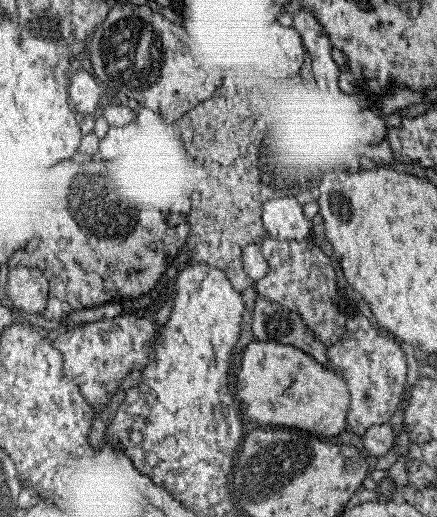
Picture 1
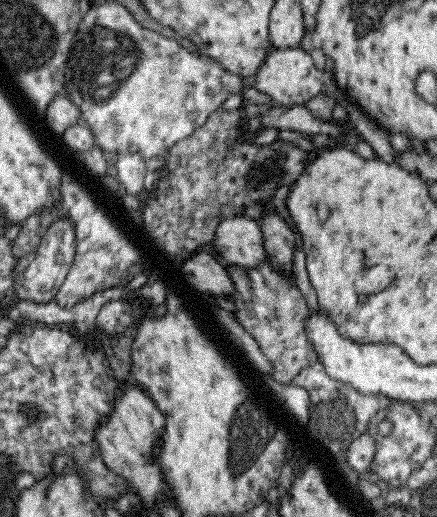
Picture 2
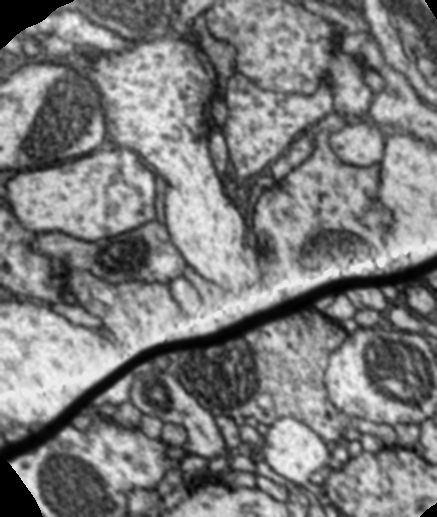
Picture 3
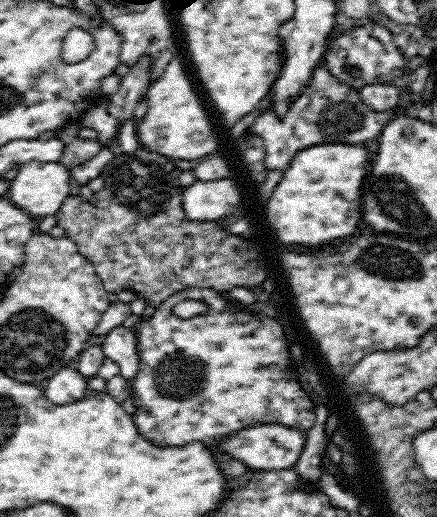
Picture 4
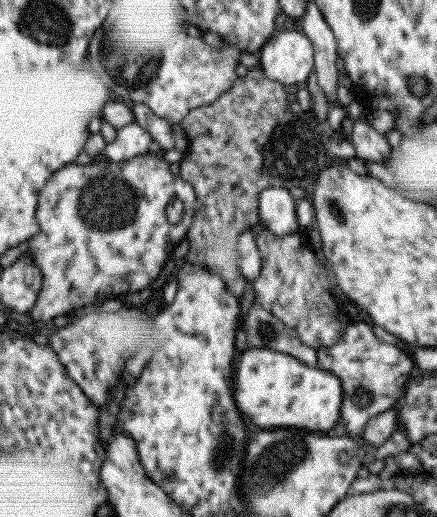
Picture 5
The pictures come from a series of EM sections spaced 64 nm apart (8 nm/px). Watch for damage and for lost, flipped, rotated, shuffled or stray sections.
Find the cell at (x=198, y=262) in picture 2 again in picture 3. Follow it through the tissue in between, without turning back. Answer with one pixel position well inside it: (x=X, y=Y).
(x=187, y=299)

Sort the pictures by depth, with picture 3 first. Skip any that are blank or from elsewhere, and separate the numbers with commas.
3, 1, 5, 4, 2

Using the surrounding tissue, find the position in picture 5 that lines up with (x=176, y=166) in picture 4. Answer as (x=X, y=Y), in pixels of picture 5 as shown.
(x=306, y=186)

